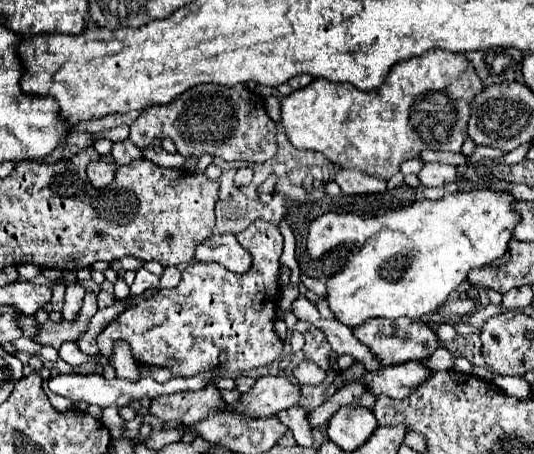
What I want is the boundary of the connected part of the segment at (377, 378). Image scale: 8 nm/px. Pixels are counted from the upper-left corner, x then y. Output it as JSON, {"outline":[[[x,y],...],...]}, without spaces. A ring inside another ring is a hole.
{"outline":[[[407,361],[401,365],[381,367],[379,373],[365,373],[361,381],[369,387],[373,395],[389,395],[393,399],[405,399],[417,389],[425,379],[429,379],[433,371],[425,367],[421,361]]]}

